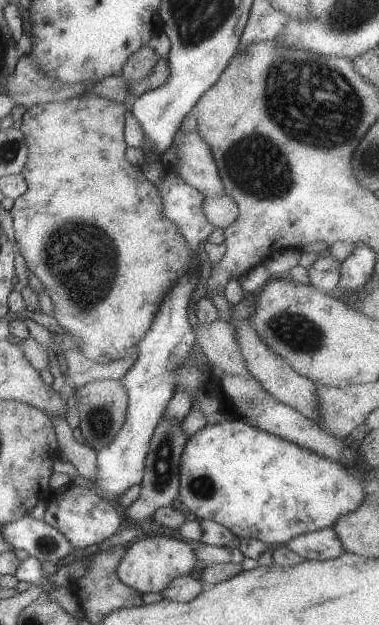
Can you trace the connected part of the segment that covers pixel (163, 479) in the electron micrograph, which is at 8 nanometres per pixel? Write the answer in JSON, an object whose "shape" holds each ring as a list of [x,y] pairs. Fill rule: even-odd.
{"shape":[[[163,416],[157,423],[149,441],[148,453],[144,460],[139,497],[126,508],[126,516],[132,523],[138,524],[152,516],[157,508],[171,505],[178,498],[179,459],[188,438],[183,434],[182,421]]]}

